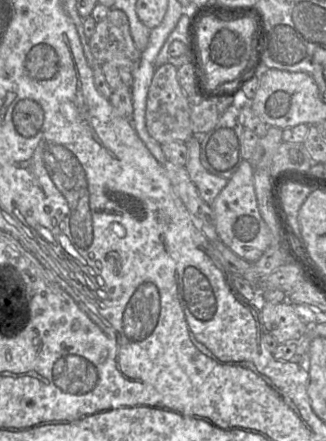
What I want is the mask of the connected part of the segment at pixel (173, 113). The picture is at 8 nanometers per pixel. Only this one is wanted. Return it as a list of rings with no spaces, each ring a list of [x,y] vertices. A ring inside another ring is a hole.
[[[166,63],[157,67],[148,89],[145,123],[150,136],[159,144],[187,142],[192,136],[192,106],[185,96],[177,78],[178,68]]]

